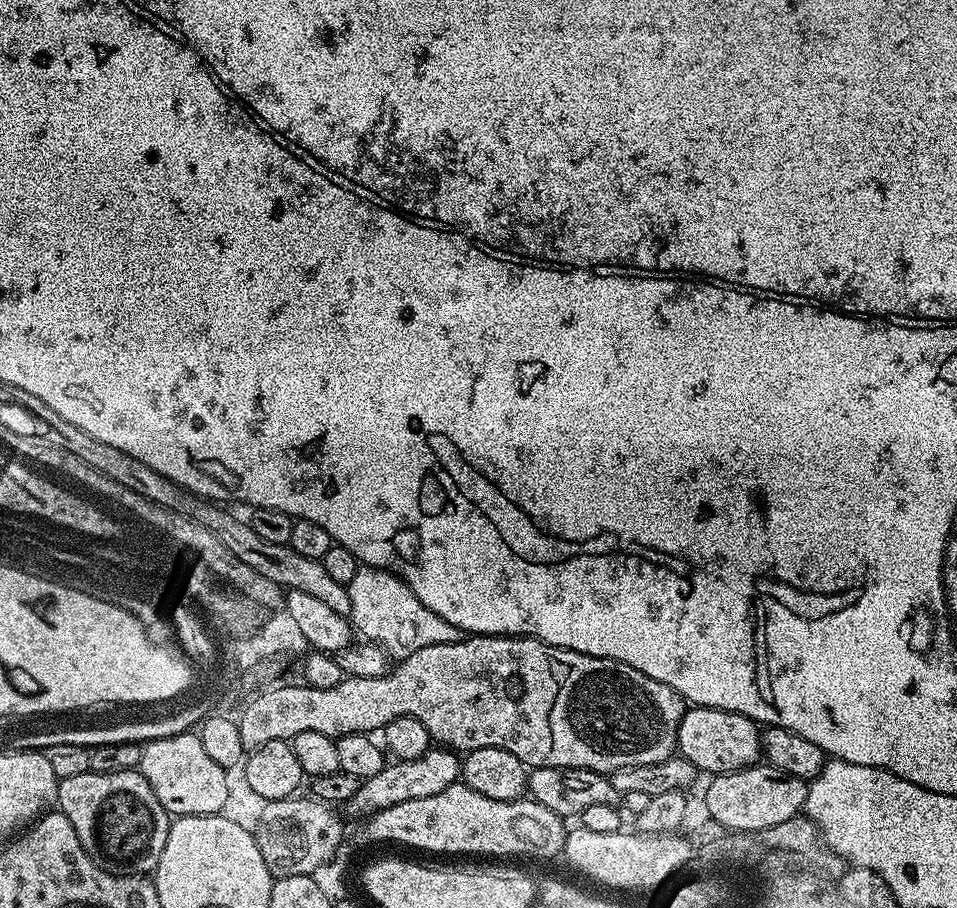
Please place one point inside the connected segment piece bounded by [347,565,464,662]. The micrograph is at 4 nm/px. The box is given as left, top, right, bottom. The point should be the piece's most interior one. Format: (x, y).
(384, 610)

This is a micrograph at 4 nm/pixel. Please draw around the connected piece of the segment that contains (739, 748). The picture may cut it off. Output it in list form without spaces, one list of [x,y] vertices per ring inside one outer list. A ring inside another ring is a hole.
[[[692,706],[678,726],[679,755],[685,756],[701,773],[737,772],[753,767],[762,756],[762,732],[755,720],[737,712]]]

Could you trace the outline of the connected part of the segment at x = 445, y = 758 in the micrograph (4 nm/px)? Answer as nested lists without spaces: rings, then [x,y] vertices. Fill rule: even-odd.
[[[433,746],[426,754],[416,760],[396,760],[385,763],[374,778],[363,781],[346,805],[346,811],[352,816],[367,817],[373,812],[380,812],[390,806],[398,806],[398,802],[414,802],[414,798],[430,798],[430,794],[442,794],[446,786],[457,783],[462,776],[462,760],[455,751],[443,746]]]

